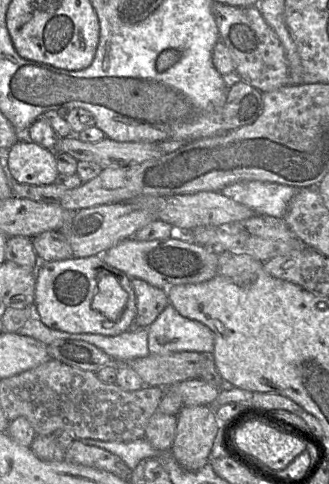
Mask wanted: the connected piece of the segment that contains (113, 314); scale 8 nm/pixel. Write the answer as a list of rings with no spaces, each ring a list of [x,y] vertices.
[[[106,274],[98,280],[91,307],[114,322],[121,317],[127,301],[128,295],[117,278],[113,274]]]

